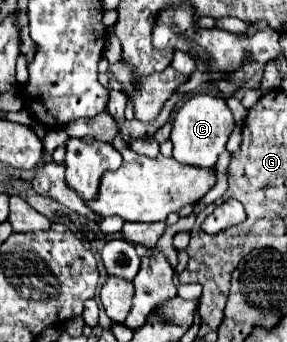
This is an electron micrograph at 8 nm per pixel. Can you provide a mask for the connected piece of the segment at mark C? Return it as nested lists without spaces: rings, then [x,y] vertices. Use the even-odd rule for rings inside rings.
[[[197,93],[185,99],[177,111],[175,125],[171,131],[173,141],[173,159],[185,165],[195,167],[213,167],[217,163],[217,157],[225,151],[225,143],[235,129],[233,113],[227,107],[223,97],[215,97],[209,93]]]

